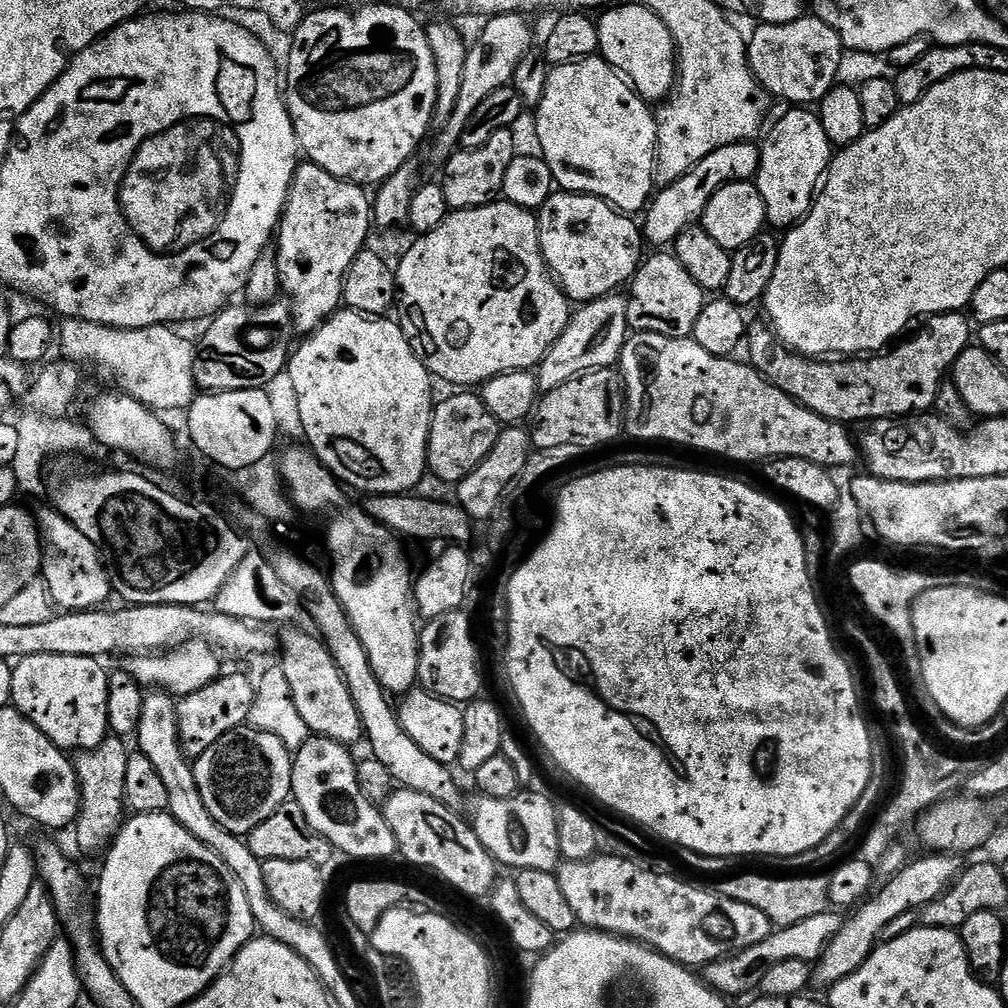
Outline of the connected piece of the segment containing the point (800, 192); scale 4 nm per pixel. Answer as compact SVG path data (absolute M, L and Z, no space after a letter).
M796 106L772 128L773 136L760 149L760 169L754 183L766 202L767 223L787 230L807 216L816 201L818 189L832 164L834 146L819 115L804 106Z

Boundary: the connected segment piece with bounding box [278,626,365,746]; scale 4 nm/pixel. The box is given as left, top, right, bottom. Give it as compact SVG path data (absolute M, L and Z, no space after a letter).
M296 626L279 637L278 644L284 648L282 665L293 691L293 700L298 712L306 720L309 730L317 737L334 739L347 746L355 746L365 735L364 723L360 720L358 706L348 689L348 683L338 670L328 645L319 635L299 632Z

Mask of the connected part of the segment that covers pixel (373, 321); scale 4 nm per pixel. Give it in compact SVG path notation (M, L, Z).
M338 310L331 318L325 320L315 332L307 337L304 345L297 347L293 351L291 360L288 361L286 369L287 379L292 379L292 388L296 391L296 396L300 399L300 424L304 427L304 432L308 435L307 443L313 452L321 460L328 462L333 456L346 471L352 476L357 476L360 480L365 480L376 494L408 494L415 489L416 484L426 475L428 468L428 435L432 429L432 414L434 411L434 401L432 399L432 381L434 379L428 371L428 365L422 359L421 353L408 341L408 336L395 324L392 318L377 318L366 316L362 312L351 310Z

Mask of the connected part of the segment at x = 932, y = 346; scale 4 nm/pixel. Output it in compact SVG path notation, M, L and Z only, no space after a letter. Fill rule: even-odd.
M963 311L946 312L942 316L931 317L928 324L913 340L905 342L901 348L893 347L883 354L872 354L867 358L813 358L793 352L788 345L780 341L780 337L772 331L767 323L753 323L750 335L746 340L747 359L765 380L769 380L775 388L780 388L804 408L825 416L827 420L839 420L845 426L852 426L855 420L886 420L898 416L924 414L935 405L936 395L940 387L946 383L957 358L969 348L974 340L973 321Z

